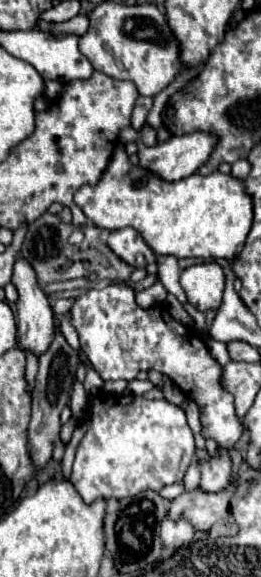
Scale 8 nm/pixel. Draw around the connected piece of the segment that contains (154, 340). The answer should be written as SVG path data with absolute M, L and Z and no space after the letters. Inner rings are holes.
M107 285L103 289L89 289L81 297L77 297L77 301L71 307L71 315L73 315L73 325L79 333L81 349L87 353L91 365L105 381L109 381L109 379L133 381L139 375L139 371L155 369L155 371L167 375L185 395L189 395L199 405L203 437L213 437L223 451L229 451L239 441L245 427L243 427L243 421L235 413L233 395L227 393L225 389L221 389L221 385L219 385L221 365L211 357L205 341L197 335L197 331L187 329L185 325L175 321L163 303L155 303L155 305L143 309L137 305L135 293L131 287Z

